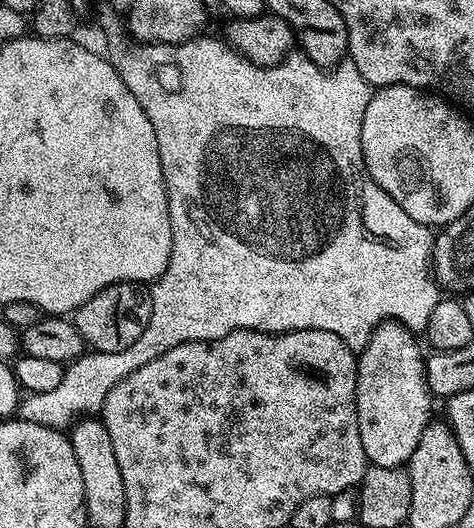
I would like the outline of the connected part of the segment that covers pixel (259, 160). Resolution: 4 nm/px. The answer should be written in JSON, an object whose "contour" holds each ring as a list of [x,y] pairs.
{"contour":[[[207,34],[199,35],[193,40],[182,44],[144,44],[134,48],[118,48],[109,53],[108,59],[119,74],[122,75],[124,86],[132,90],[136,102],[148,114],[148,122],[152,122],[152,130],[156,130],[156,146],[160,146],[160,166],[164,170],[164,182],[168,194],[168,214],[172,222],[172,254],[166,267],[166,273],[153,281],[149,289],[150,317],[148,326],[144,326],[144,334],[128,346],[128,350],[119,352],[87,351],[78,360],[71,360],[65,365],[64,378],[54,389],[44,394],[31,392],[21,397],[17,415],[28,422],[36,422],[40,426],[48,426],[59,430],[69,429],[76,418],[85,414],[101,413],[106,395],[116,382],[128,378],[134,370],[140,370],[152,358],[160,358],[164,350],[172,350],[172,346],[180,346],[184,342],[197,340],[215,340],[224,338],[224,334],[232,334],[237,328],[256,330],[257,332],[291,332],[292,330],[328,330],[328,334],[336,334],[349,348],[361,350],[379,327],[393,322],[407,328],[414,334],[425,333],[428,318],[440,299],[440,285],[432,271],[435,233],[416,218],[408,218],[396,202],[368,174],[364,154],[362,153],[362,127],[364,126],[364,110],[368,110],[368,102],[372,95],[372,86],[356,70],[349,58],[342,61],[337,68],[326,71],[318,68],[301,51],[295,50],[282,63],[271,68],[258,68],[245,60],[239,52],[221,39],[213,40]]]}

